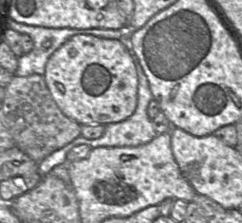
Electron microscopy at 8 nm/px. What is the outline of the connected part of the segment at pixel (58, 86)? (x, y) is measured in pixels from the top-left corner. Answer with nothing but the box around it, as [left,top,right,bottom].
[44,36,137,125]

